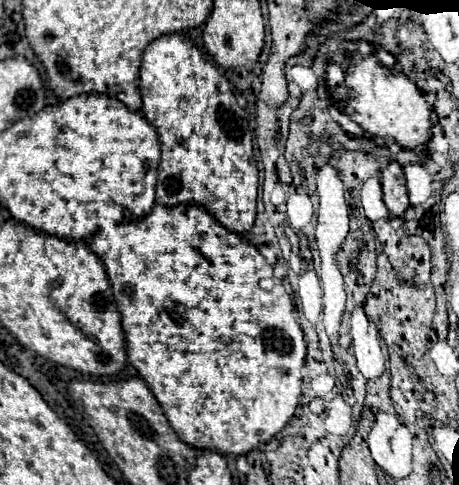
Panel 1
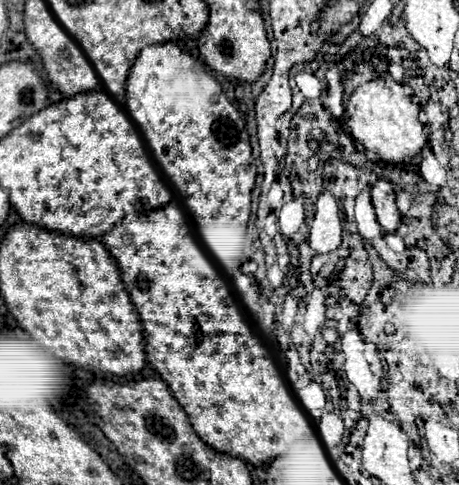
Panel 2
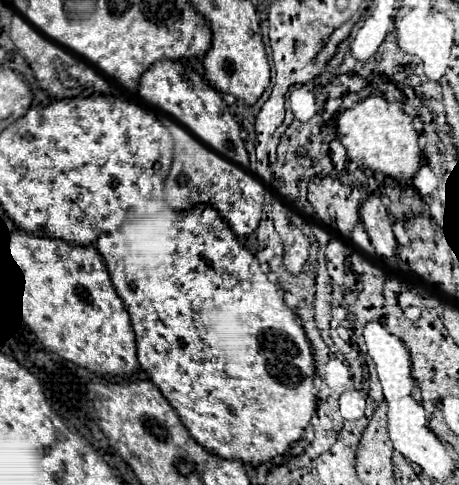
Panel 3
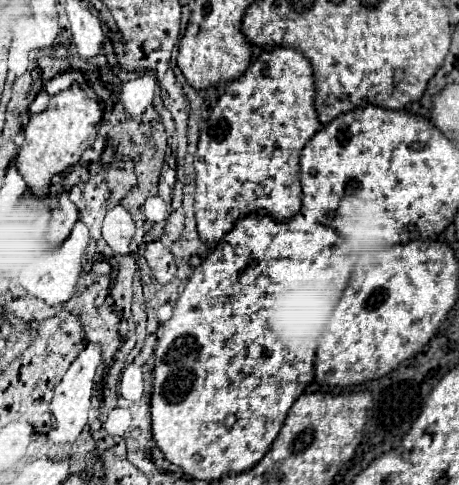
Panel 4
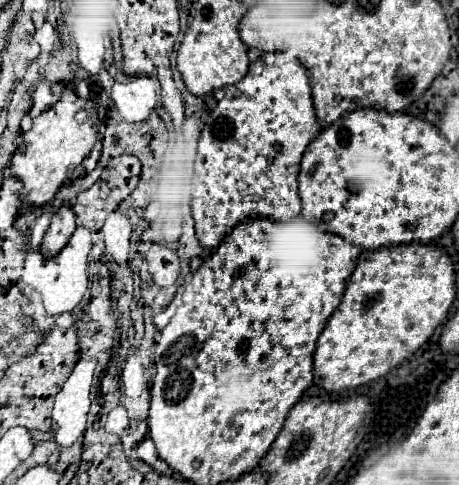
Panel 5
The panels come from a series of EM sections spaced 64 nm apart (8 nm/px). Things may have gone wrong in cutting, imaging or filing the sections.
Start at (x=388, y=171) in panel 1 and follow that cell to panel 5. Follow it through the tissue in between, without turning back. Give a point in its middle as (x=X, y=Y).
(x=63, y=223)

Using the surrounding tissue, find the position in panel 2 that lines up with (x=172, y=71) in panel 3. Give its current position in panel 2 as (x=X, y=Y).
(x=167, y=58)

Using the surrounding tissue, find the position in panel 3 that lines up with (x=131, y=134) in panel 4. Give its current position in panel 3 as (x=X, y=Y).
(x=307, y=153)

